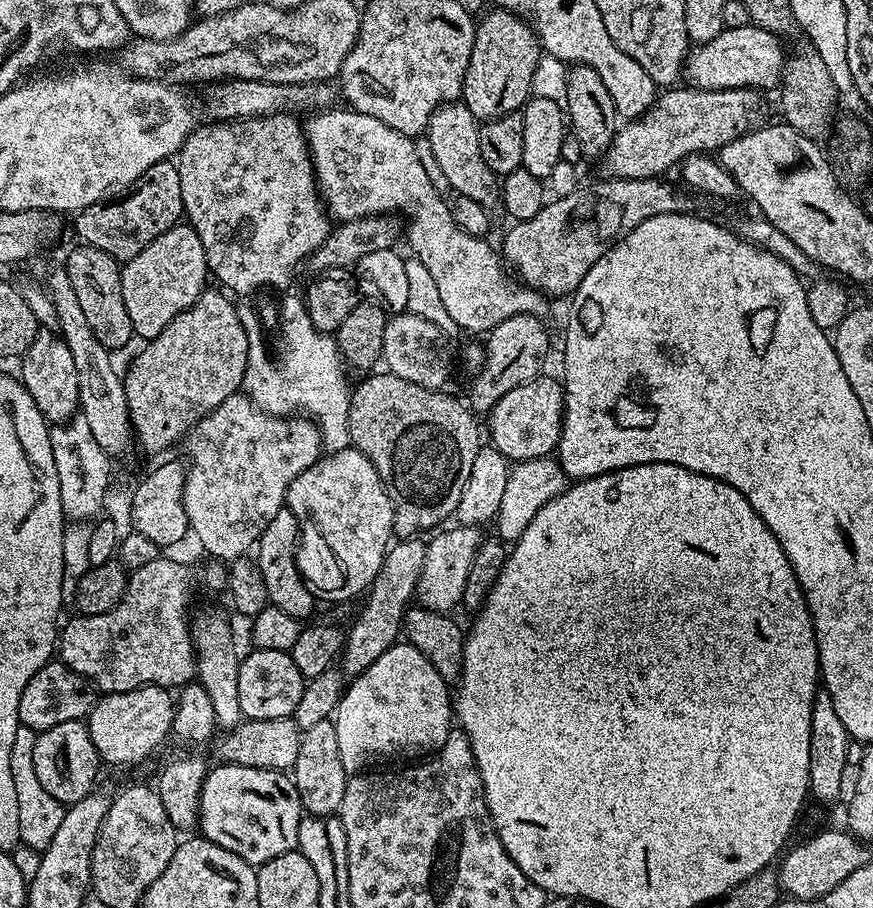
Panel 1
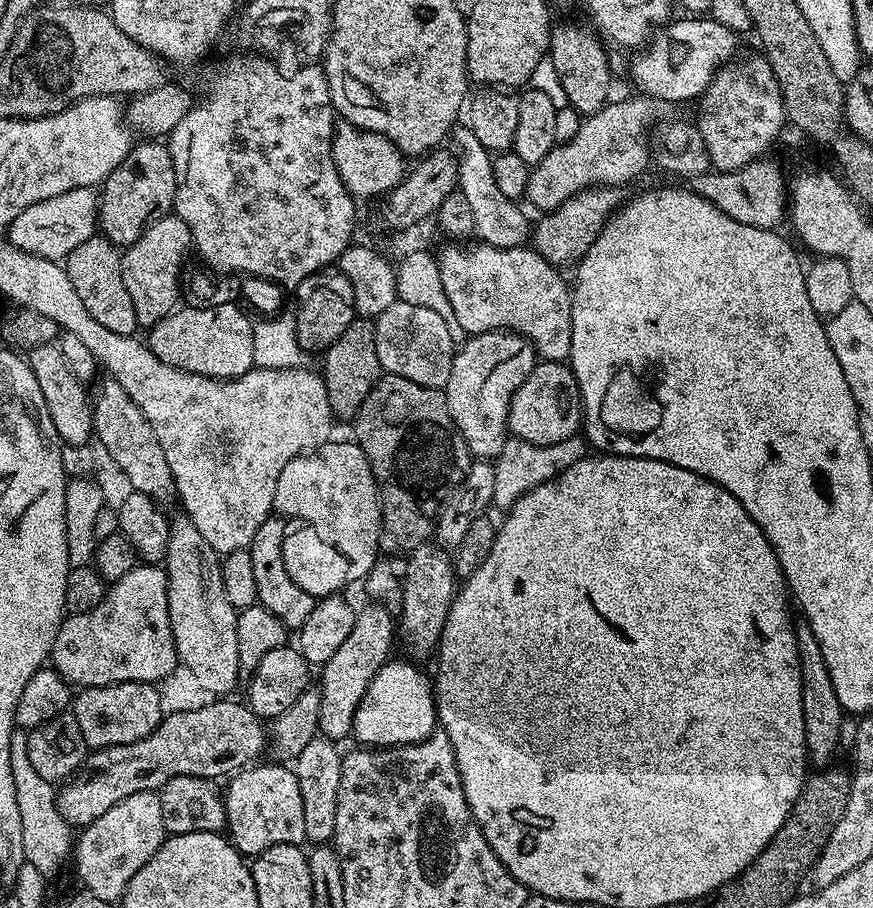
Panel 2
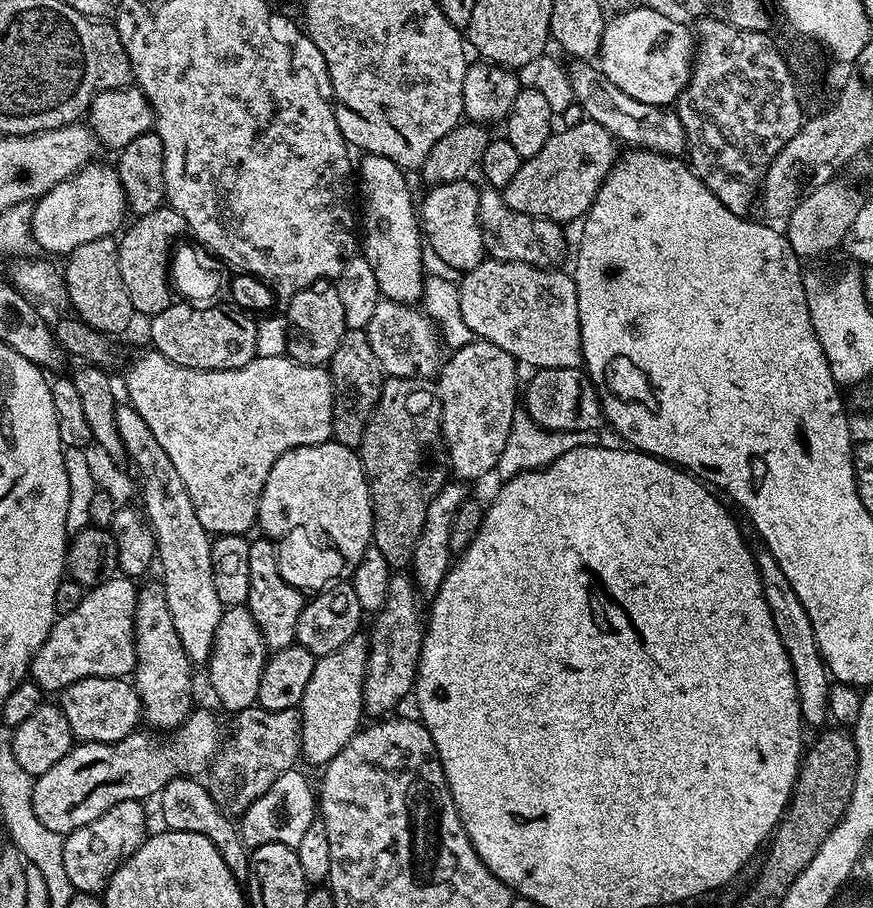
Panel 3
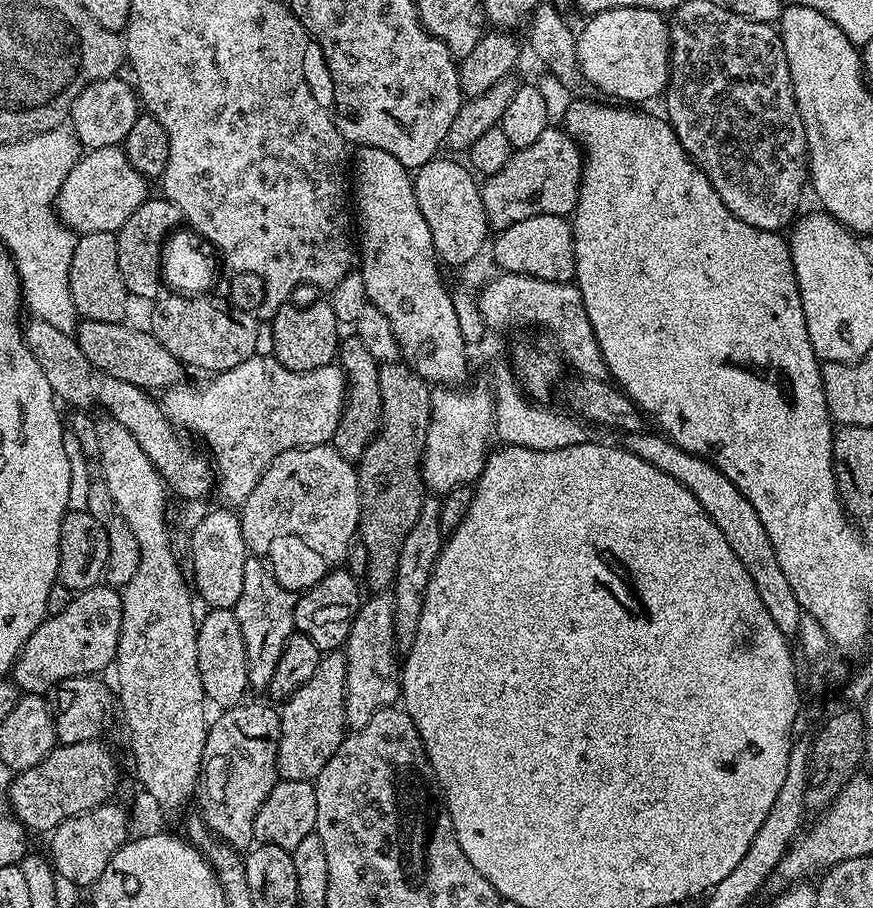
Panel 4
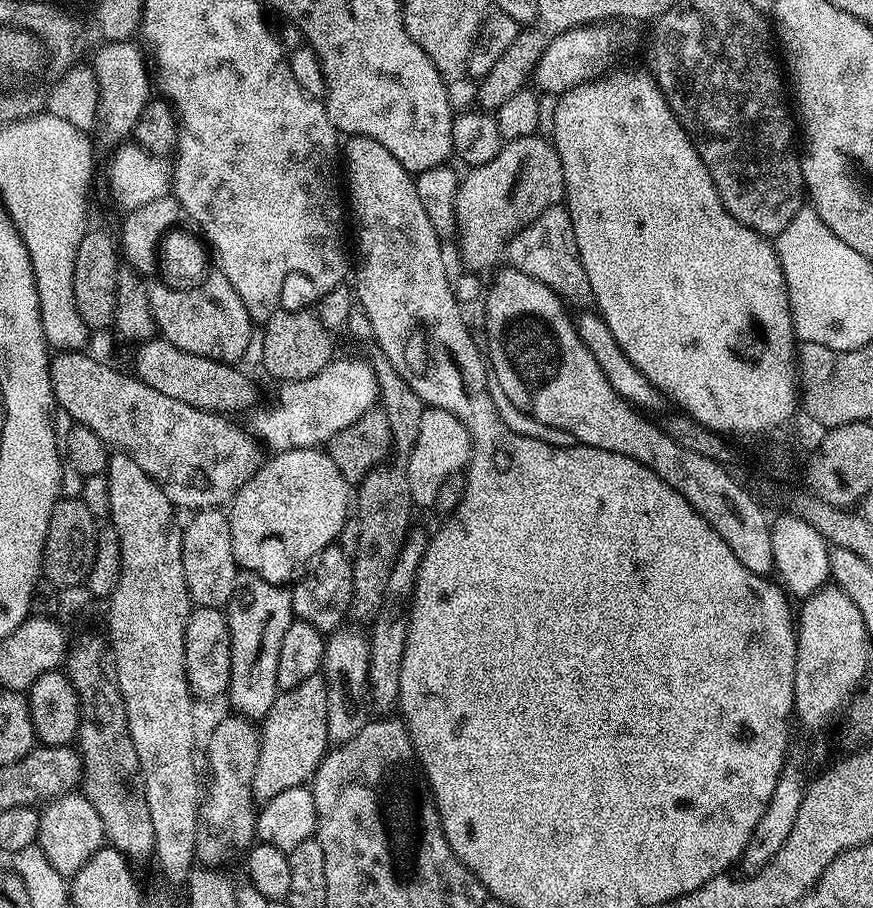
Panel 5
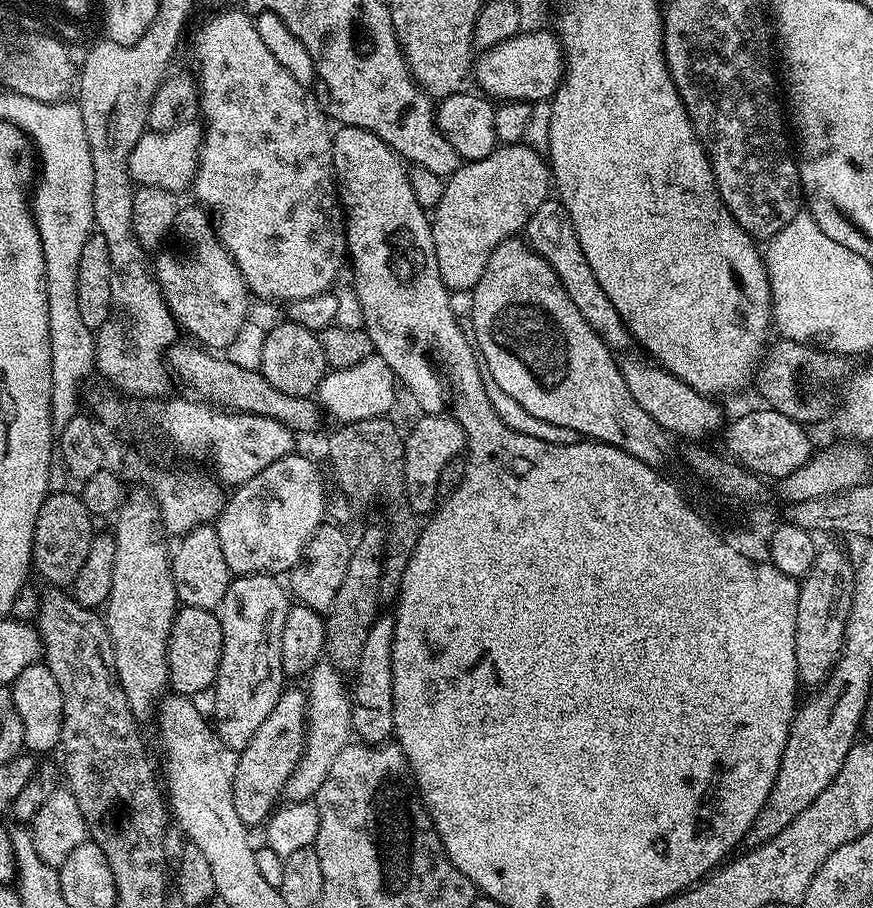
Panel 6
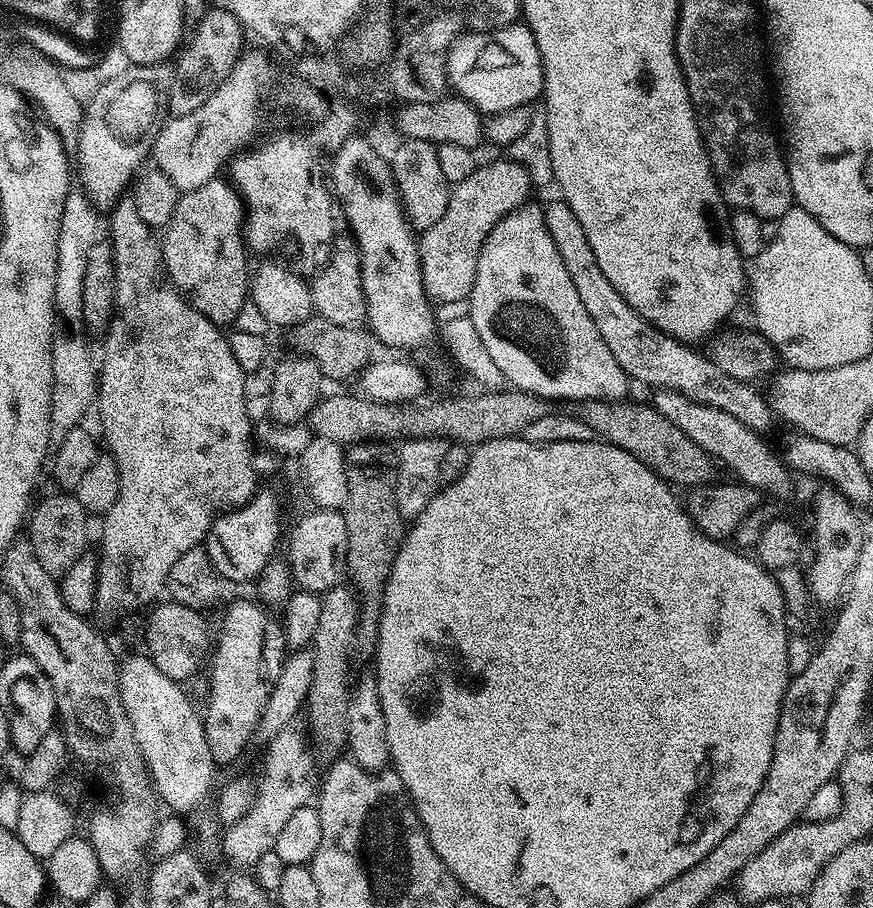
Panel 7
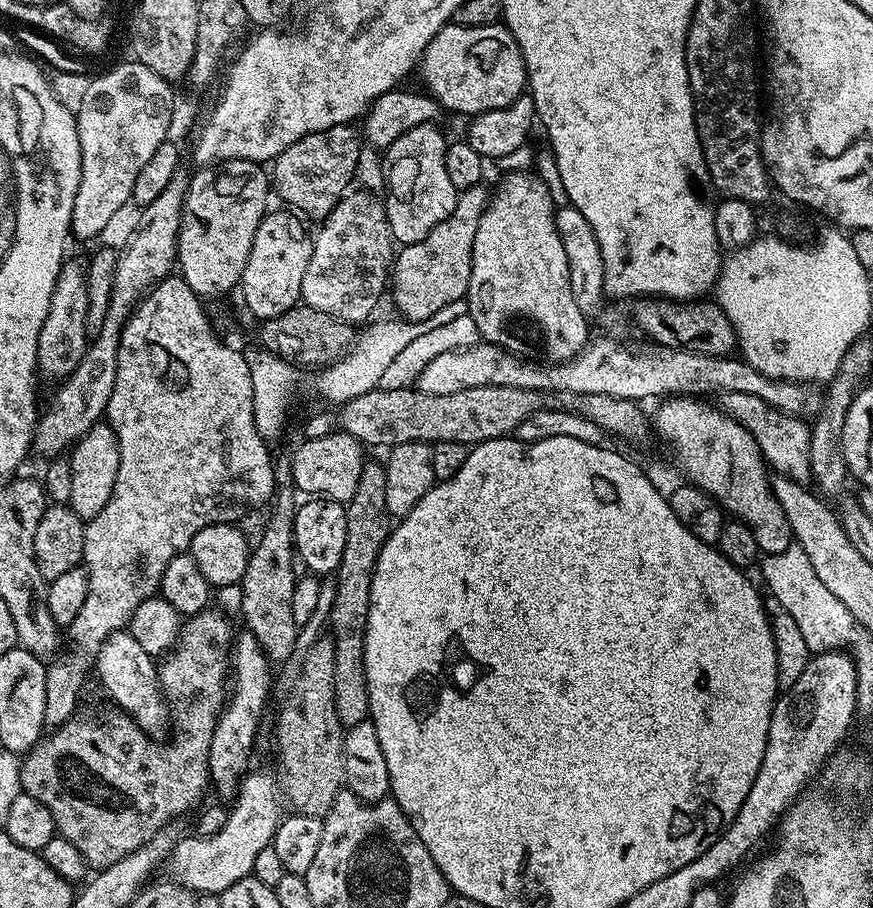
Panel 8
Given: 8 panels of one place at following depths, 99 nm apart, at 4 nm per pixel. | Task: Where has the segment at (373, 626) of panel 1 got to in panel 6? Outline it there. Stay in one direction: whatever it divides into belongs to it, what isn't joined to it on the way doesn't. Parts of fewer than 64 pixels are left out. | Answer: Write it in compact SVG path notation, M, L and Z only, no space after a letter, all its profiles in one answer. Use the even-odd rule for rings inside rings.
M303 691L281 692L274 710L266 717L266 722L258 726L254 738L246 747L239 749L240 756L234 760L232 774L232 793L234 811L238 818L250 829L256 830L267 821L277 807L278 799L284 791L284 783L292 775L300 762L300 754L306 743L306 696Z

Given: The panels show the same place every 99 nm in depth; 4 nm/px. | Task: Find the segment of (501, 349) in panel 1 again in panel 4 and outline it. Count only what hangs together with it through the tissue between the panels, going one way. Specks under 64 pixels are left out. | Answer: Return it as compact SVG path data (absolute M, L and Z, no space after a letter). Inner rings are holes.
M487 383L467 388L432 388L430 426L426 430L424 458L420 461L420 473L429 493L443 494L455 488L475 485L482 474L484 463L488 461L488 443L493 443L496 426L496 397Z

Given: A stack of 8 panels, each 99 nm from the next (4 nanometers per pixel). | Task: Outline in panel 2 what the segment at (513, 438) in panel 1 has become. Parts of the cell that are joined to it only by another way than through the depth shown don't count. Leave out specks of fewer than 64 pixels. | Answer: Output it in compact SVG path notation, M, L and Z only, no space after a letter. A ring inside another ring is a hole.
M541 359L530 370L530 378L518 386L508 407L508 431L515 439L534 446L554 446L554 442L569 440L581 431L584 423L584 403L580 387L571 367L558 360Z

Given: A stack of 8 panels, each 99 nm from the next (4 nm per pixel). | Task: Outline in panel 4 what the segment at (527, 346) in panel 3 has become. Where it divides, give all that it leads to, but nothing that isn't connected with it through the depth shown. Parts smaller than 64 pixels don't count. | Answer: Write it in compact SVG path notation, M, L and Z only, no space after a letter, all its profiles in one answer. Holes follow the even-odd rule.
M517 272L496 274L496 277L478 292L480 317L492 328L508 328L511 324L537 324L552 335L555 351L565 361L572 363L573 373L590 378L605 379L608 367L602 358L598 338L594 338L594 326L586 315L582 294L575 283L546 282L542 278L523 276Z

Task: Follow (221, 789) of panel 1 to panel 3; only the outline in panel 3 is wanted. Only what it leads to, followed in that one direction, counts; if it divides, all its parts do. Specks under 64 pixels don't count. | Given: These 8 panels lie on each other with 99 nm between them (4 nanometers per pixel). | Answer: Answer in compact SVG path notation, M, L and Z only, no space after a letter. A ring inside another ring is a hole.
M291 770L280 778L260 798L239 817L238 827L242 842L249 849L267 844L285 844L296 848L298 842L318 820L318 796L314 784L307 780L299 770Z

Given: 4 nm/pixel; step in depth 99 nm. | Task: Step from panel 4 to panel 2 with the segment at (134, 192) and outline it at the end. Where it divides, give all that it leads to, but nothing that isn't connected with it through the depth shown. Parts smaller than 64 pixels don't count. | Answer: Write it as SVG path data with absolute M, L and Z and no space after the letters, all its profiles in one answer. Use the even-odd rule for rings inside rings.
M79 188L66 190L66 194L58 194L58 198L46 198L46 202L38 202L34 206L26 206L18 218L6 229L6 238L18 250L26 250L26 254L38 254L42 258L50 258L61 262L67 261L69 254L86 242L86 238L98 232L98 196L93 189Z

